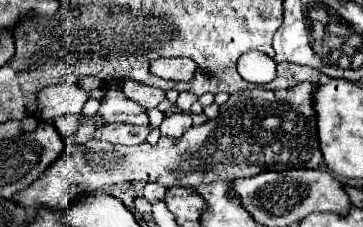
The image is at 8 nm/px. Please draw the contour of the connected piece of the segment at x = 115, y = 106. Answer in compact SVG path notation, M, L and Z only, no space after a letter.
M108 88L106 98L102 98L102 106L98 108L96 116L80 116L80 124L132 124L132 126L146 126L148 124L148 116L144 112L144 108L136 102L132 102L130 98L126 98L122 94L120 88Z

